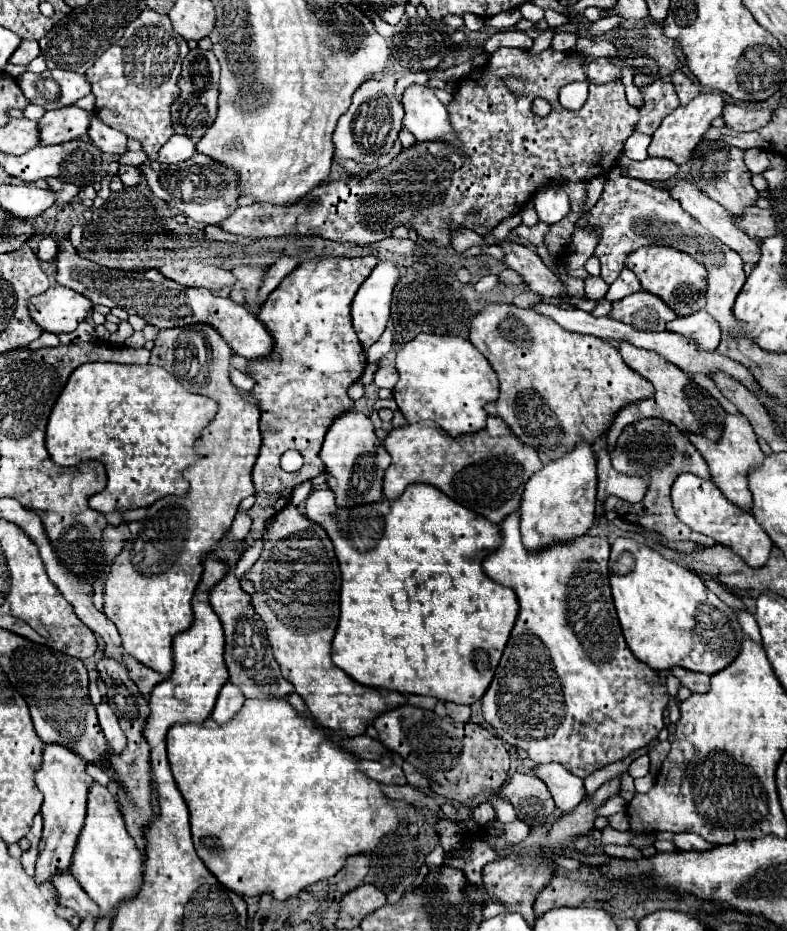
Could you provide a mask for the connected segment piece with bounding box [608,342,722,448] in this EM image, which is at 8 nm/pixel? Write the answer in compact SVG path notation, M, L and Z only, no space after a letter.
M622 342L620 344L620 354L624 358L624 362L636 370L640 376L644 376L646 380L650 380L654 384L654 396L652 398L646 398L642 402L632 402L630 406L624 406L610 432L608 432L608 444L614 448L616 444L616 438L620 436L622 428L632 424L632 422L638 422L642 418L662 418L666 422L674 422L680 430L684 432L696 432L696 434L704 434L706 438L718 438L720 436L720 430L722 430L722 406L718 404L718 400L714 400L704 388L698 388L690 376L686 376L682 370L678 370L678 366L674 364L668 364L664 358L660 358L658 354L652 354L650 350L642 350L642 348L636 348L628 342Z

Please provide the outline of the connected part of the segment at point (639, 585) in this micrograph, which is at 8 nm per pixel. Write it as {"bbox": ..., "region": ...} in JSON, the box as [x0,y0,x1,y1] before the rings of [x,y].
{"bbox":[610,538,744,674],"region":[[[616,538],[610,552],[610,586],[628,648],[652,670],[682,666],[716,674],[736,658],[744,632],[734,612],[686,566],[678,566],[634,538]]]}

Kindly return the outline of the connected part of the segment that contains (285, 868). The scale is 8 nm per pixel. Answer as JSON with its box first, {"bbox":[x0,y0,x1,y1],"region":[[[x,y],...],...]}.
{"bbox":[166,698,400,900],"region":[[[286,698],[246,700],[242,710],[228,724],[222,724],[222,726],[216,724],[212,718],[208,718],[204,724],[176,724],[168,730],[168,736],[166,736],[168,760],[172,760],[170,768],[172,768],[174,780],[190,810],[194,848],[198,856],[202,858],[202,862],[206,864],[206,868],[226,888],[238,892],[240,896],[258,896],[258,894],[270,892],[274,898],[286,900],[290,896],[296,896],[308,884],[334,876],[344,866],[344,860],[348,856],[374,850],[382,836],[398,828],[398,822],[400,822],[398,814],[392,806],[392,800],[382,792],[382,786],[370,780],[366,774],[362,774],[360,760],[354,758],[354,754],[342,750],[342,746],[338,746],[336,742],[330,742],[330,738],[332,736],[324,728],[320,728],[310,716],[306,716],[304,712],[296,712],[296,708]]]}

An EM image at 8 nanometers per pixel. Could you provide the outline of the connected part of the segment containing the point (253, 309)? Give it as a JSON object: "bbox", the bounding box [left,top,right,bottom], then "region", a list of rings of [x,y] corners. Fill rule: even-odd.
{"bbox":[230,266,270,316],"region":[[[234,266],[232,274],[236,276],[236,284],[232,286],[230,300],[234,300],[240,306],[246,306],[246,310],[256,316],[260,312],[258,290],[268,270],[270,266]]]}

